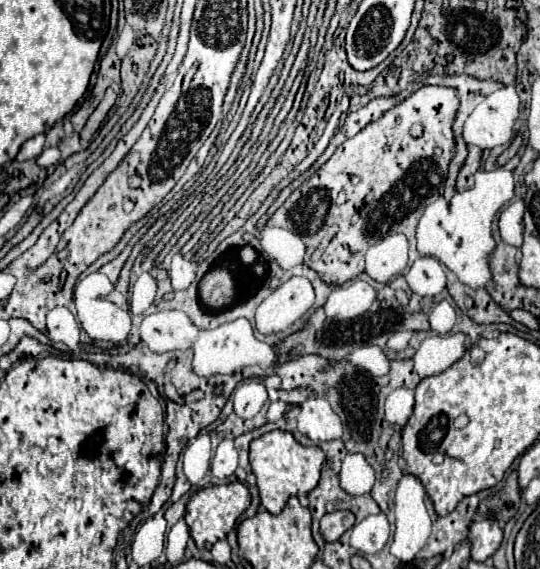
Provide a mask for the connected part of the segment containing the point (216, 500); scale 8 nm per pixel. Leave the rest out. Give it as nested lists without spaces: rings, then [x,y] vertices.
[[[219,484],[195,492],[185,508],[185,522],[191,530],[191,538],[195,540],[197,548],[211,550],[211,546],[217,540],[223,540],[229,534],[229,530],[235,526],[237,518],[249,508],[249,502],[251,502],[249,490],[243,484]]]

